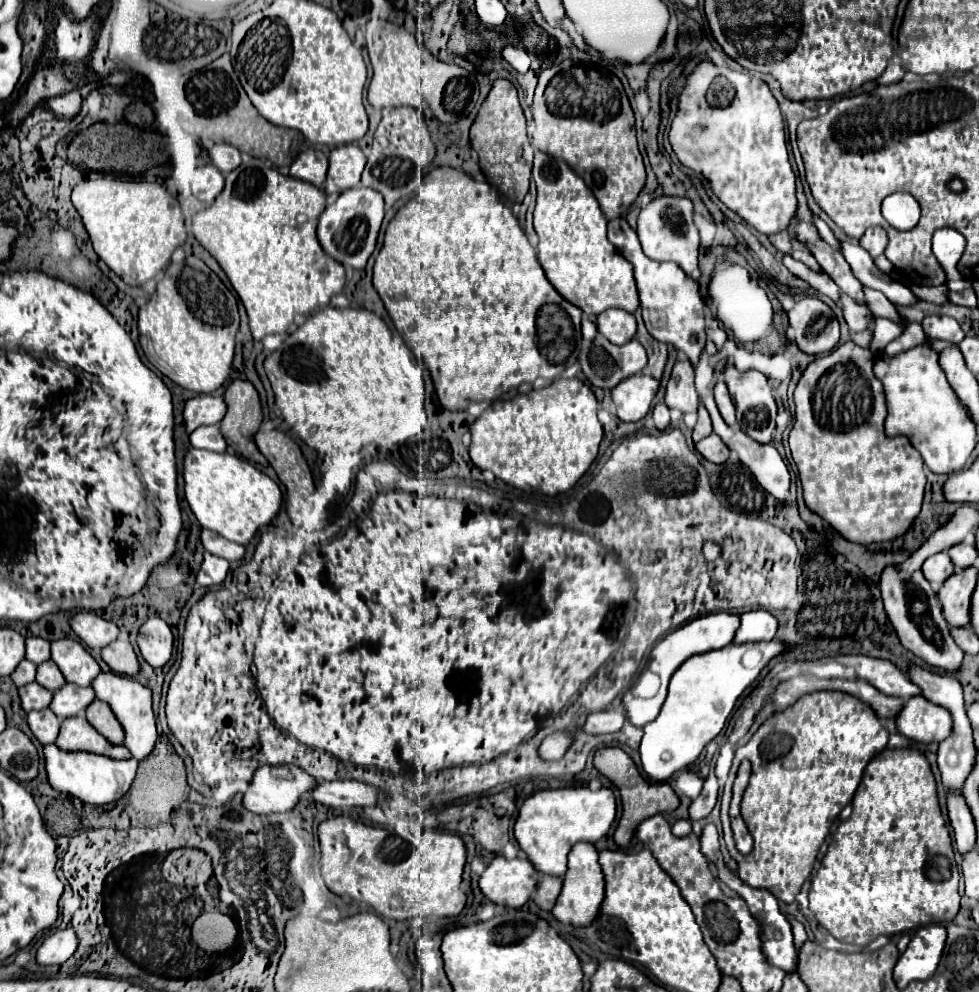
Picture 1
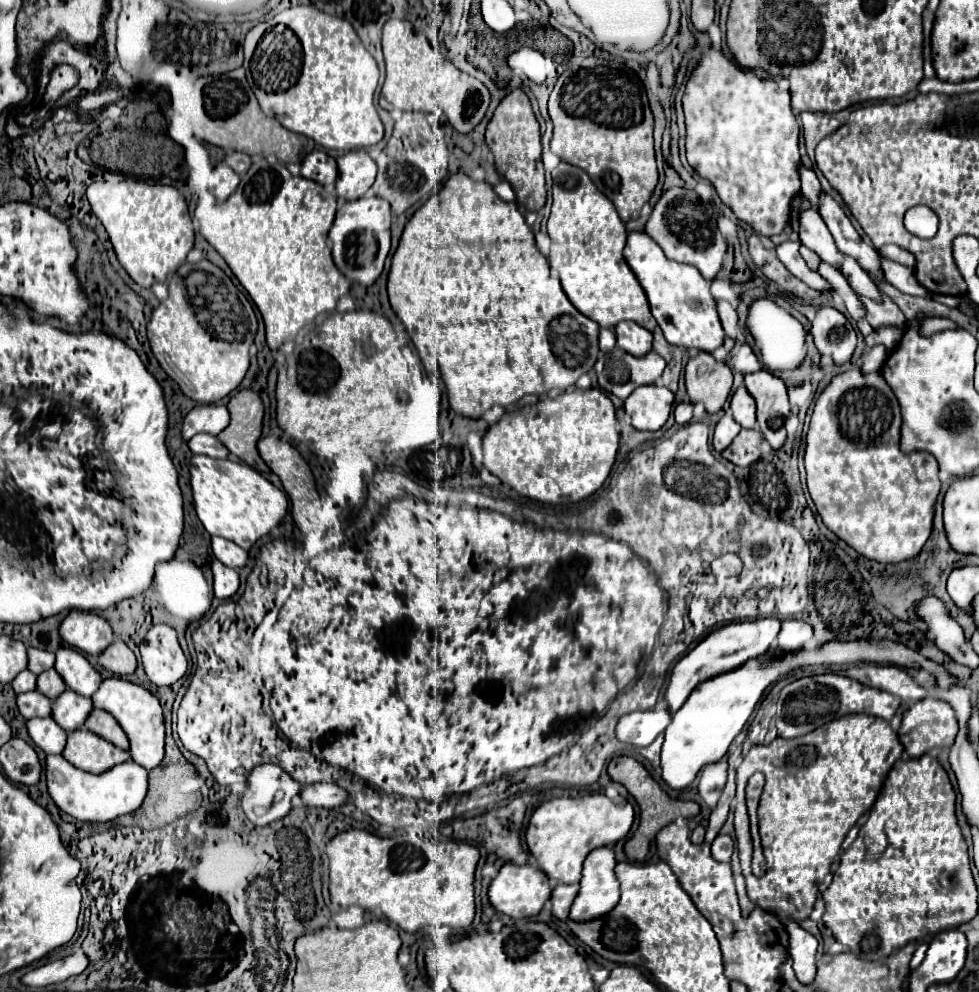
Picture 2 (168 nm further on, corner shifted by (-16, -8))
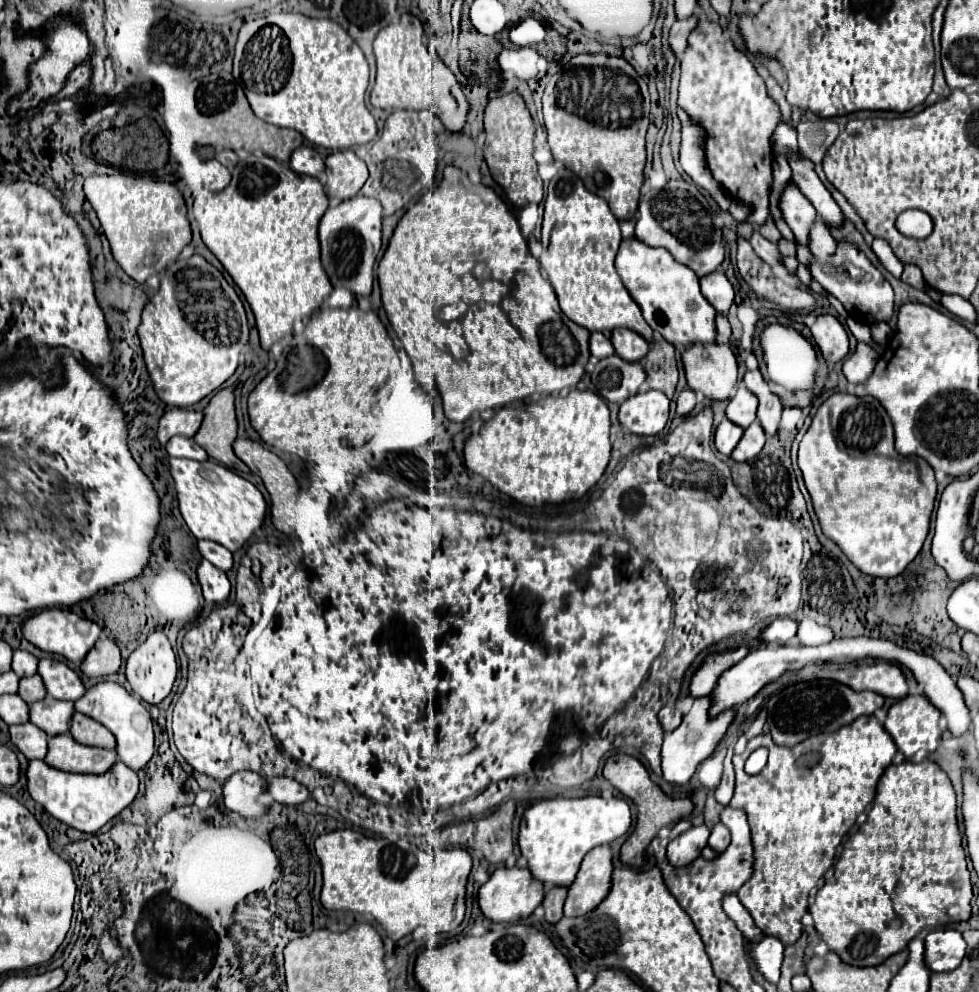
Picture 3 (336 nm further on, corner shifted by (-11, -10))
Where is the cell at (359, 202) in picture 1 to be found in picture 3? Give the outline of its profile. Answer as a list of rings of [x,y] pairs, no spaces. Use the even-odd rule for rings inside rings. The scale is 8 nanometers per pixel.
[[[365,195],[341,201],[323,215],[319,223],[321,261],[333,287],[345,287],[355,295],[371,295],[373,265],[381,251],[381,217],[381,203]]]

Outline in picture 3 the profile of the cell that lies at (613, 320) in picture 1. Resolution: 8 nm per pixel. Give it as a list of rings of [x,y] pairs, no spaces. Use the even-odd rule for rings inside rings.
[[[615,329],[611,343],[615,347],[615,353],[625,361],[641,361],[649,351],[649,343],[631,329]]]

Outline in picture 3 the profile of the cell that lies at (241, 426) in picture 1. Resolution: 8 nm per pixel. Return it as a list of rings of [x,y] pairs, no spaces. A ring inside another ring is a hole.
[[[221,389],[215,393],[211,403],[205,407],[203,427],[197,431],[195,441],[219,463],[249,473],[249,467],[235,455],[233,443],[237,439],[237,415],[233,389]]]

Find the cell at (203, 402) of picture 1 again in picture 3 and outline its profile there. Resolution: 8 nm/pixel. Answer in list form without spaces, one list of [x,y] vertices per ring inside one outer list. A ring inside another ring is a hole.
[[[171,409],[167,411],[159,421],[159,433],[157,439],[161,445],[165,445],[175,435],[195,437],[203,423],[203,411],[193,409]]]

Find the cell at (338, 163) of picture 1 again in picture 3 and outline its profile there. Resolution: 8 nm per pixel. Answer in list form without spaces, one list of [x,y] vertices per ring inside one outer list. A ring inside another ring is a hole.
[[[351,149],[331,153],[327,159],[327,191],[331,197],[341,201],[355,197],[365,185],[369,173],[363,159],[359,159]]]

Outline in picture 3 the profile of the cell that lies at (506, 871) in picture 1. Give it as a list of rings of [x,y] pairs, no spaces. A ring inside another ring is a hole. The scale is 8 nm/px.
[[[499,867],[491,873],[489,881],[481,885],[479,895],[477,895],[479,907],[483,915],[495,923],[513,923],[519,919],[527,919],[537,905],[543,901],[543,883],[537,881],[529,869],[509,869],[509,867]]]

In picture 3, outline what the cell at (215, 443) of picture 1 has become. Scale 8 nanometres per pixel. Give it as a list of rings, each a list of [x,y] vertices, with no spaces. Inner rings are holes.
[[[177,435],[177,437],[169,439],[165,449],[171,457],[187,457],[187,459],[195,459],[195,461],[207,461],[209,459],[207,451],[203,451],[203,447],[199,447],[199,443],[195,443],[191,437],[179,437]]]

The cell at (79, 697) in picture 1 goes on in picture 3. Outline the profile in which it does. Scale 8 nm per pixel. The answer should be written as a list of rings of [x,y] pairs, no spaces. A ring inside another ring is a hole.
[[[45,697],[31,705],[31,723],[41,727],[49,737],[59,733],[69,733],[71,717],[75,713],[75,703]]]

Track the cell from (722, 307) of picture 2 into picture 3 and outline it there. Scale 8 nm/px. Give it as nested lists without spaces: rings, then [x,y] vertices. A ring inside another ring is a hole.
[[[713,271],[711,275],[701,279],[701,293],[705,299],[715,307],[719,315],[727,315],[731,303],[733,303],[733,285],[725,277],[725,273]]]

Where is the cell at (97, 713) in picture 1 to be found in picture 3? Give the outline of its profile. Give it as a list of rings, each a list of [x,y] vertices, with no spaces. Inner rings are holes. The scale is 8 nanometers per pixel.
[[[75,713],[71,719],[71,735],[75,741],[83,743],[83,745],[91,745],[91,747],[105,747],[105,749],[115,749],[115,737],[113,733],[97,723],[95,719],[83,715],[83,713]]]

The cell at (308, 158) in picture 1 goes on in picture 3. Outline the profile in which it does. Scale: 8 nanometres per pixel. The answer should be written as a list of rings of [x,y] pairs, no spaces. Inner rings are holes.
[[[299,147],[293,151],[289,167],[299,175],[309,175],[317,179],[325,171],[325,161],[313,147]]]

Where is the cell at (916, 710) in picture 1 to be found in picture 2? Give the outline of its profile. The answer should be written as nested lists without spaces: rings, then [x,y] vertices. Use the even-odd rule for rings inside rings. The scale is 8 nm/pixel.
[[[934,697],[920,699],[904,711],[898,729],[900,743],[910,757],[922,757],[932,747],[952,747],[956,733],[958,723],[952,707]]]

